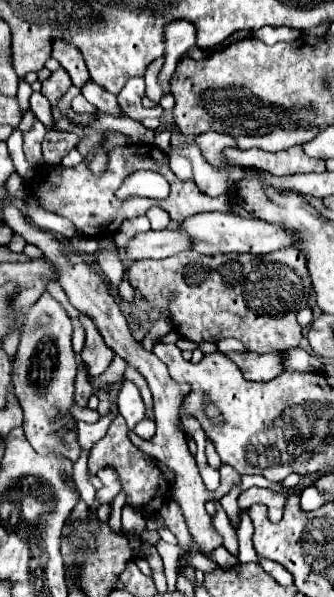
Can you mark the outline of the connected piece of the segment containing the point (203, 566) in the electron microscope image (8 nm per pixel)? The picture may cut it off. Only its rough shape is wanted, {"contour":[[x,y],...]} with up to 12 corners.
{"contour":[[198,551],[186,557],[184,565],[200,571],[218,567]]}

